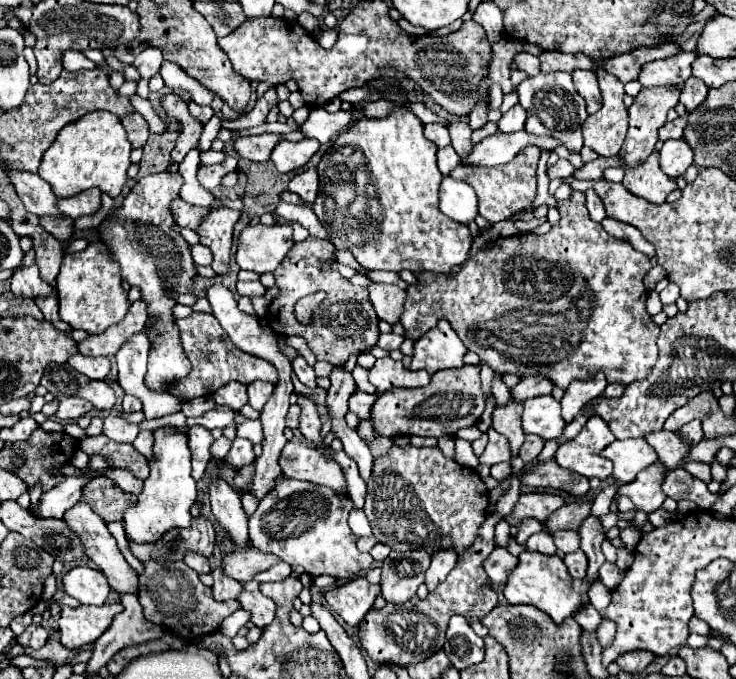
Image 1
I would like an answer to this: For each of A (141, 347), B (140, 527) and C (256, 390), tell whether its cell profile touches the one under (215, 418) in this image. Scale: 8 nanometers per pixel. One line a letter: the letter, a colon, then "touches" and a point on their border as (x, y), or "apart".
A: apart
B: touches (177, 431)
C: apart

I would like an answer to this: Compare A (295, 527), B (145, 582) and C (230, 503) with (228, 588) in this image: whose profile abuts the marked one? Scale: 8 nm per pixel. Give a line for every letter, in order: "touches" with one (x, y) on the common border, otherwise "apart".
A: apart
B: touches (218, 600)
C: apart

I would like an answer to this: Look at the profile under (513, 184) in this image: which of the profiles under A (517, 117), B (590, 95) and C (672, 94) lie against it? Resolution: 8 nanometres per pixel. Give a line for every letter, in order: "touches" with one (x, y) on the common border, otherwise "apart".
A: apart
B: apart
C: apart

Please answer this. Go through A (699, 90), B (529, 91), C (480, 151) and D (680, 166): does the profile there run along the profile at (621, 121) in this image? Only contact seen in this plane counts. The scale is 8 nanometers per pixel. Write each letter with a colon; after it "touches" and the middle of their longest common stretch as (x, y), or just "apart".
A: apart
B: touches (581, 131)
C: apart
D: apart

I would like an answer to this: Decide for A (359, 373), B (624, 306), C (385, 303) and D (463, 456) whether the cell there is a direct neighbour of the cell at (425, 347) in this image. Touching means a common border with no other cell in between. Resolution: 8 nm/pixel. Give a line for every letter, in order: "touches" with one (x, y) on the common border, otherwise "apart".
A: apart
B: touches (454, 331)
C: apart
D: apart

